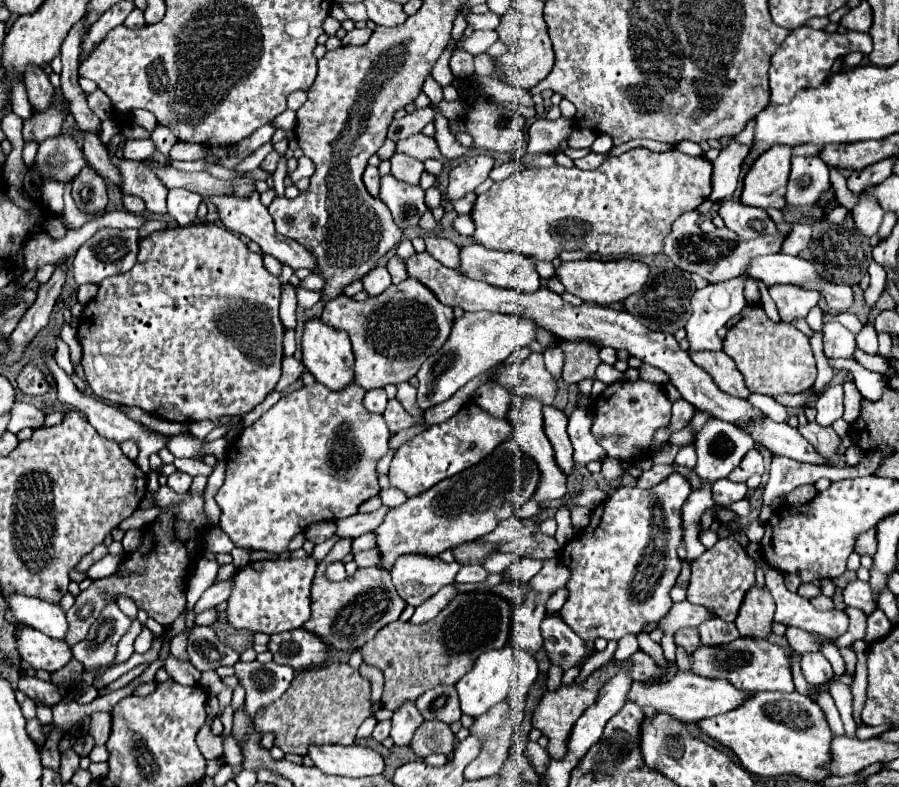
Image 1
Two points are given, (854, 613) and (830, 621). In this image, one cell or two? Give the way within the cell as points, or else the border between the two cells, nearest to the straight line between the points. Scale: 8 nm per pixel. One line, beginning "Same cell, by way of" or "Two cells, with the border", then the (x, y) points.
Two cells, with the border (834, 642), (837, 639), (840, 639), (840, 636), (843, 636), (850, 627), (850, 617), (844, 611)

